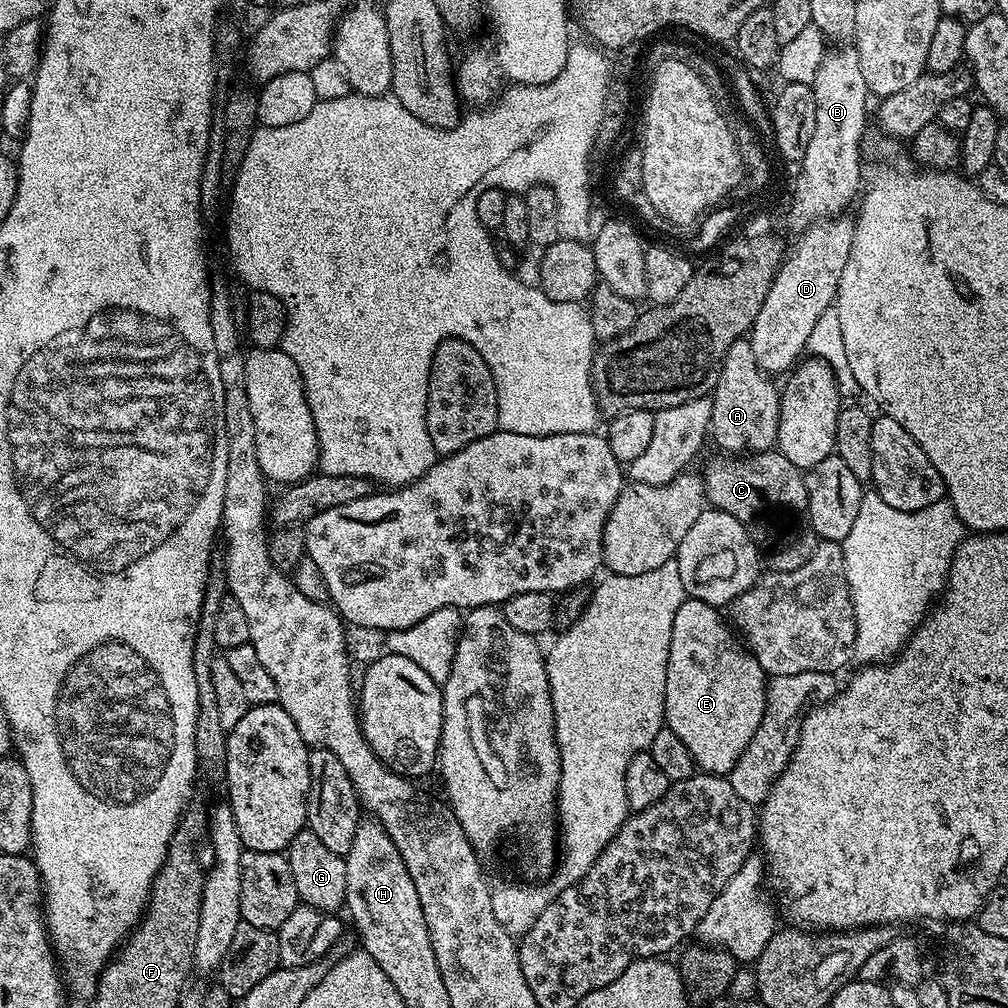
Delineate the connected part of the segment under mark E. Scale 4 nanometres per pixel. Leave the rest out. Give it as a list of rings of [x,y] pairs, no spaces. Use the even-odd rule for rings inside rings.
[[[686,598],[674,614],[664,723],[682,738],[701,773],[727,777],[762,722],[768,680],[758,658],[716,612],[713,605]]]

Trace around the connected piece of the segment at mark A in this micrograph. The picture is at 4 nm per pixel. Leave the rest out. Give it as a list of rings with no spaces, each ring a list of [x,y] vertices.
[[[741,338],[726,350],[720,377],[710,393],[712,402],[711,439],[724,454],[767,452],[775,445],[780,421],[781,389],[771,384],[769,377],[754,358],[752,341]]]

